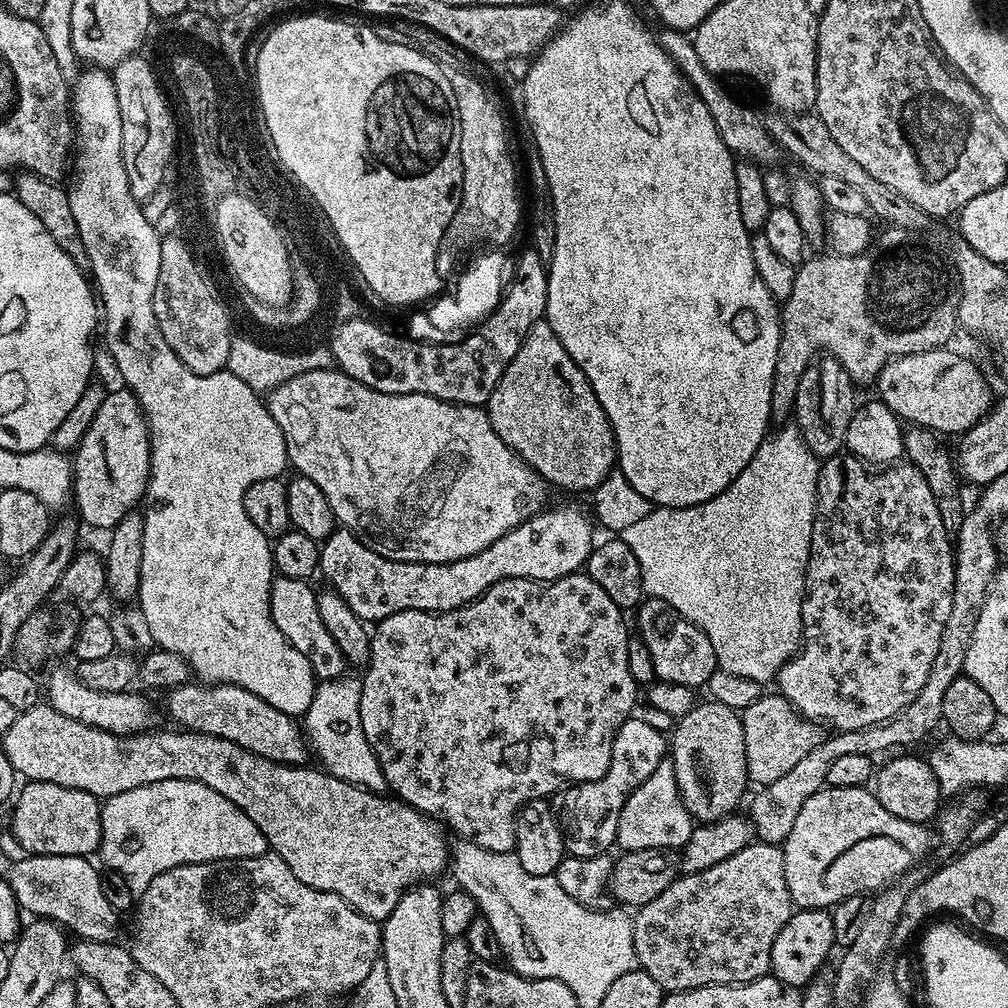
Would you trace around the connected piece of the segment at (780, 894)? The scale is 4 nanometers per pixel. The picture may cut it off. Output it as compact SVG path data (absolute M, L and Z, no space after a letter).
M763 842L750 843L742 850L738 850L738 854L718 862L718 866L710 866L710 870L677 875L675 882L666 886L666 890L662 890L662 894L658 894L658 898L654 898L654 902L638 909L632 916L637 965L643 972L650 974L650 978L654 978L654 982L658 982L658 986L664 989L665 993L685 992L695 988L705 988L711 984L749 984L752 980L769 975L770 950L774 950L774 938L778 938L778 930L782 930L782 926L786 926L786 922L790 922L793 911L794 905L790 898L790 890L786 890L783 847Z

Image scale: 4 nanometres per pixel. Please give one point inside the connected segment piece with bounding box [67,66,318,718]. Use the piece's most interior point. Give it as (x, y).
(207, 571)

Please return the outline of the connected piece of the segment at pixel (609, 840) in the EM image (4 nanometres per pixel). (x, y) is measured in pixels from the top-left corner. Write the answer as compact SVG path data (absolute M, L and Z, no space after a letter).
M629 718L616 732L612 743L612 757L610 758L610 770L602 774L594 782L571 785L563 793L564 801L558 804L558 819L560 832L564 836L564 851L570 856L602 856L616 843L616 831L618 830L618 818L622 814L622 806L628 795L654 770L658 762L666 759L670 744L665 733L654 730L654 726L646 726L642 718Z

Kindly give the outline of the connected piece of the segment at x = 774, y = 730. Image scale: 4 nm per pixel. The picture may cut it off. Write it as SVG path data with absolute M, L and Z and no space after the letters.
M779 694L757 697L755 702L743 709L740 721L746 746L746 770L749 781L756 786L778 782L782 774L787 774L801 758L806 758L806 754L814 750L814 746L826 738L825 729L817 721L804 719L793 704Z

